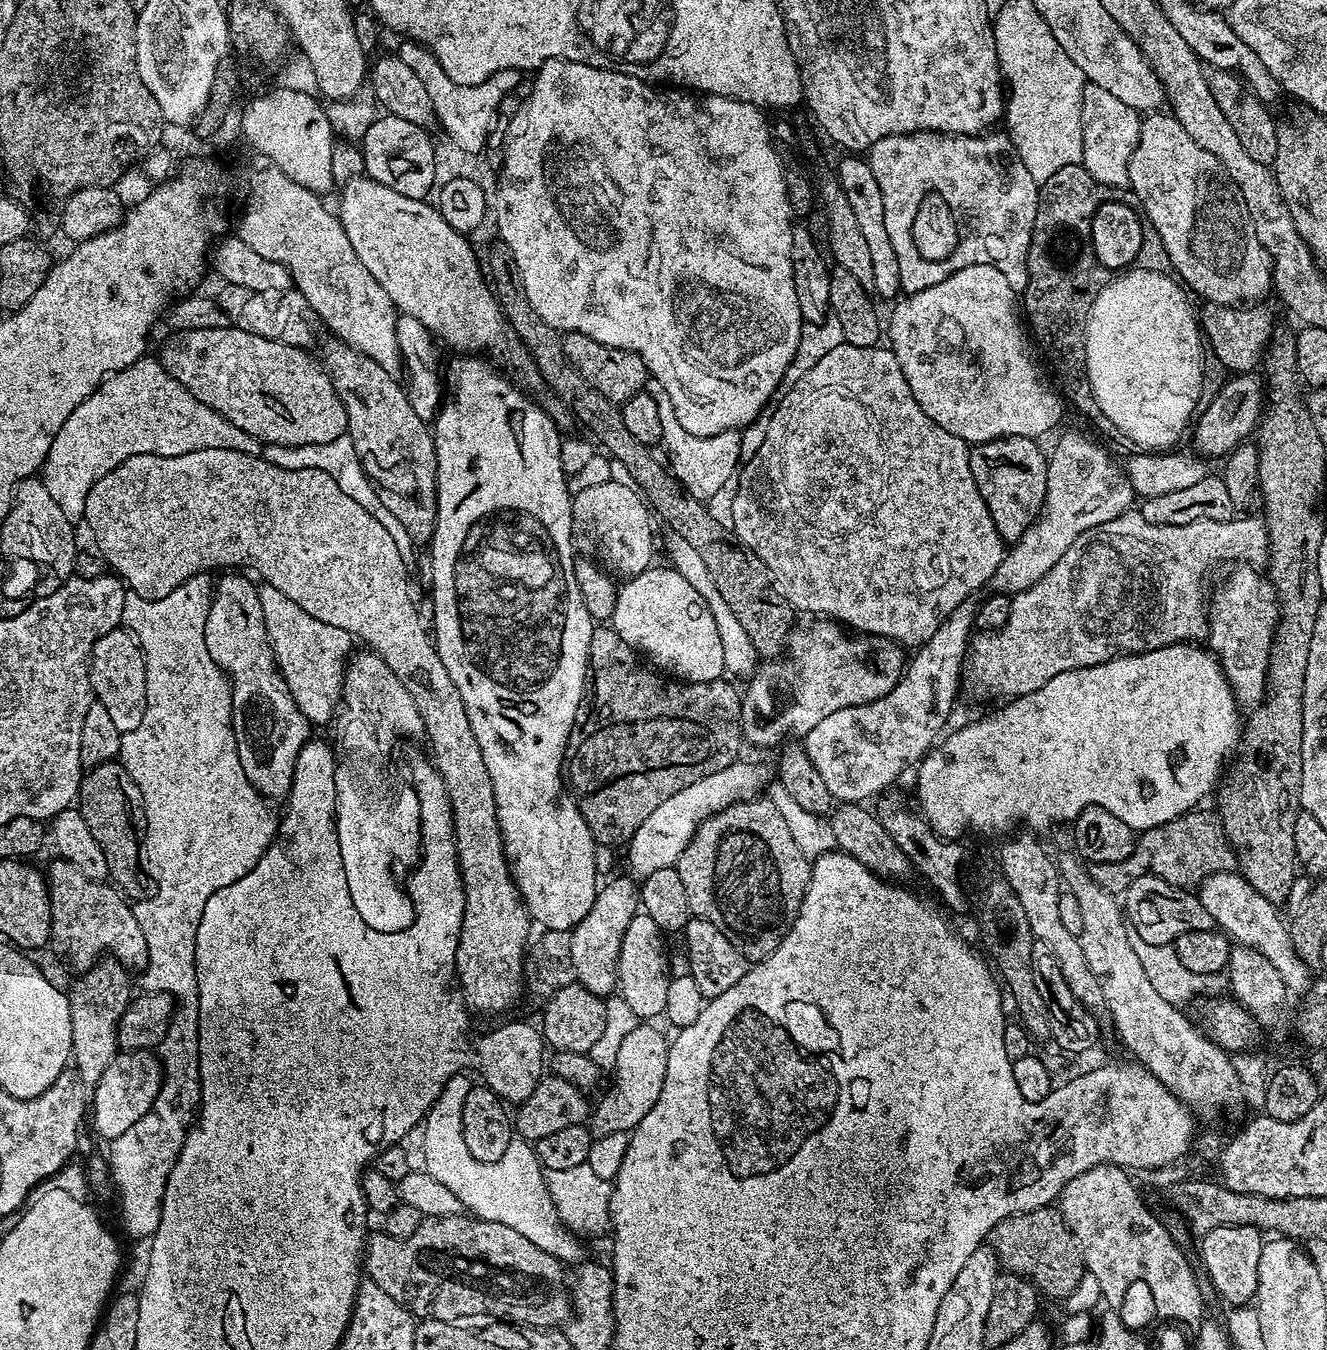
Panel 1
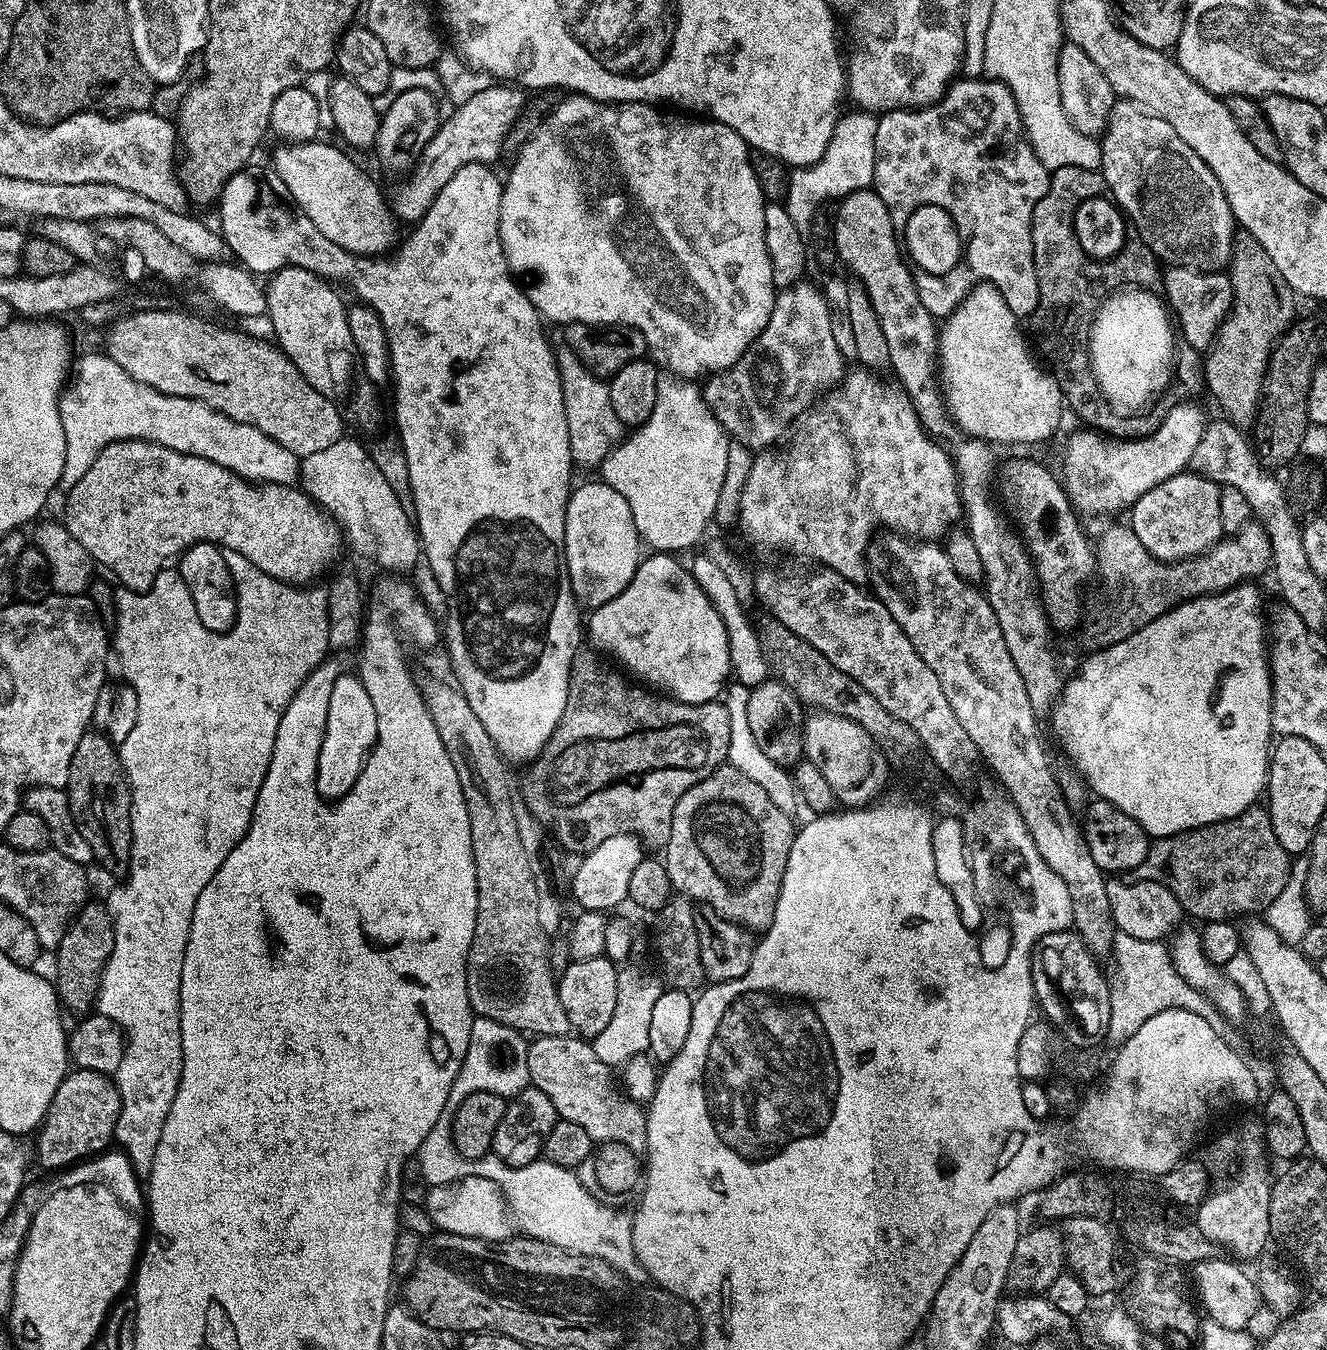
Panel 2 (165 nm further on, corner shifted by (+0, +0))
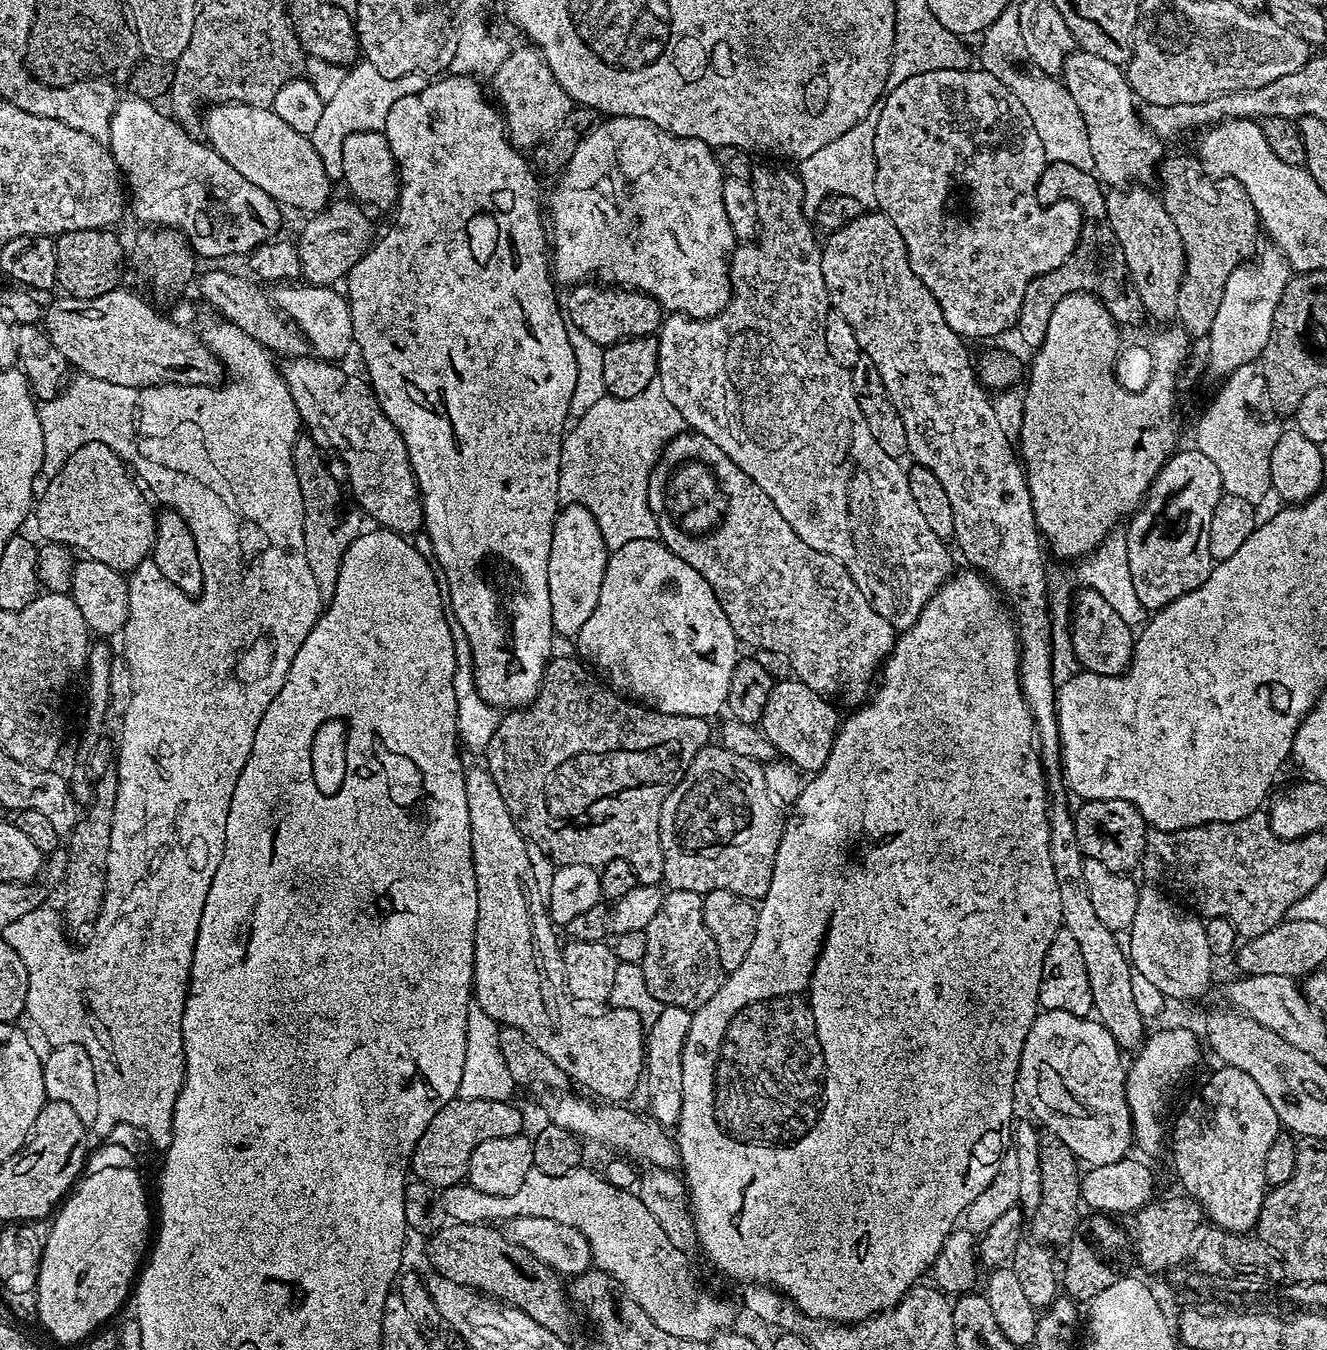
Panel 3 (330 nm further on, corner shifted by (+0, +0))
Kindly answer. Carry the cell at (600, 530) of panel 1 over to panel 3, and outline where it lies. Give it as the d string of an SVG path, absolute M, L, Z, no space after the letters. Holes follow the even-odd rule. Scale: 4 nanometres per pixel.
M581 504L565 505L557 513L551 536L547 582L550 585L553 631L559 637L562 635L574 638L583 623L594 614L609 555L597 522L585 507Z

